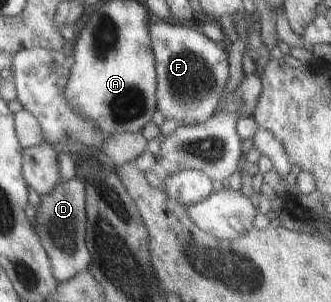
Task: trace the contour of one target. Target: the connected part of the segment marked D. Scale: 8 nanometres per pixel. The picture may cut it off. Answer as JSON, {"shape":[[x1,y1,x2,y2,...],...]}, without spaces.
{"shape":[[72,177,39,195,32,226,48,256,52,277,59,284,87,269,91,255,85,246,85,193,83,180]]}

